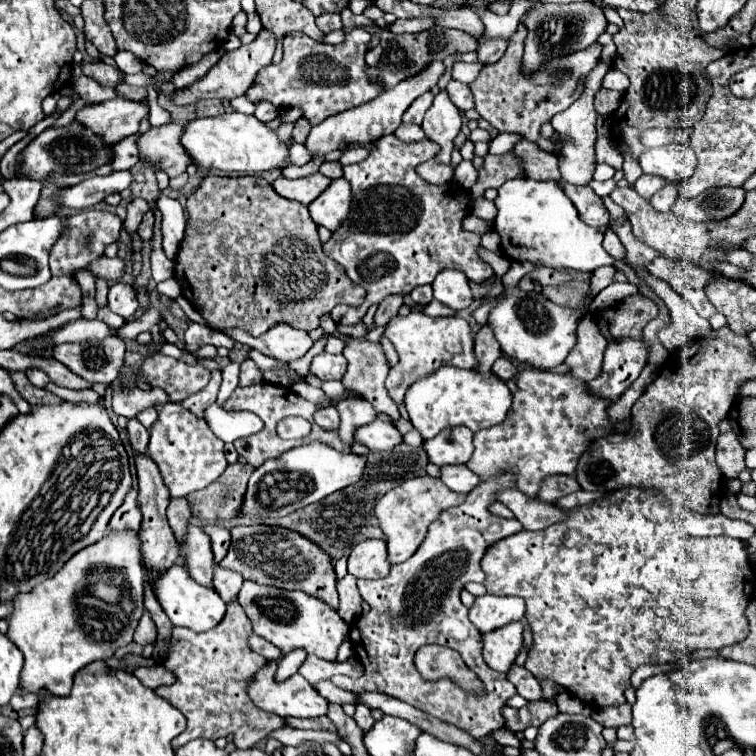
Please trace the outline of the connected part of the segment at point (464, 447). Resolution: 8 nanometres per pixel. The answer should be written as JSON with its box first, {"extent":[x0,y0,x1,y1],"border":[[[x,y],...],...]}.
{"extent":[425,426,473,466],"border":[[[453,426],[441,430],[435,438],[425,440],[429,462],[437,466],[465,464],[473,452],[473,432],[467,426]]]}

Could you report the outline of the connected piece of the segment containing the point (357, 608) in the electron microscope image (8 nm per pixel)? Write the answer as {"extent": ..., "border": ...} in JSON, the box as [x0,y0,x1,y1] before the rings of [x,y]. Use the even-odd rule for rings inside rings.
{"extent":[337,574,361,624],"border":[[[347,574],[345,578],[341,578],[337,582],[337,590],[339,590],[339,616],[343,618],[343,622],[353,624],[359,614],[361,614],[361,596],[357,590],[357,578]]]}

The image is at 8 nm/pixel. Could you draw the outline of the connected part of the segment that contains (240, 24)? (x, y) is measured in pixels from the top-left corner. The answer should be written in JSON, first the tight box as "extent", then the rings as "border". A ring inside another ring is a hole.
{"extent":[231,11,247,37],"border":[[[240,11],[233,19],[231,31],[238,37],[246,33],[247,14]]]}

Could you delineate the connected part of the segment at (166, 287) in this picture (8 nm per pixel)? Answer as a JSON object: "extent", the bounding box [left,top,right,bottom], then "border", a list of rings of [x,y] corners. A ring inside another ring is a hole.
{"extent":[157,278,181,298],"border":[[[169,278],[169,280],[165,280],[165,282],[159,282],[159,284],[157,284],[157,290],[163,292],[163,294],[167,294],[169,298],[181,296],[181,286],[179,286],[179,282],[175,282],[175,278]]]}

